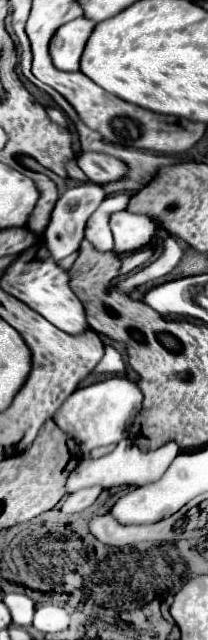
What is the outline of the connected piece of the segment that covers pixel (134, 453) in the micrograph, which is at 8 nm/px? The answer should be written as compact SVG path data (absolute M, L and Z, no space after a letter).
M130 438L126 442L120 442L114 452L102 456L102 458L84 458L78 468L74 468L66 480L66 490L76 492L80 488L90 488L90 486L100 486L100 488L112 488L112 486L144 486L154 480L158 480L172 460L178 456L180 448L176 442L168 442L156 450L142 452Z

